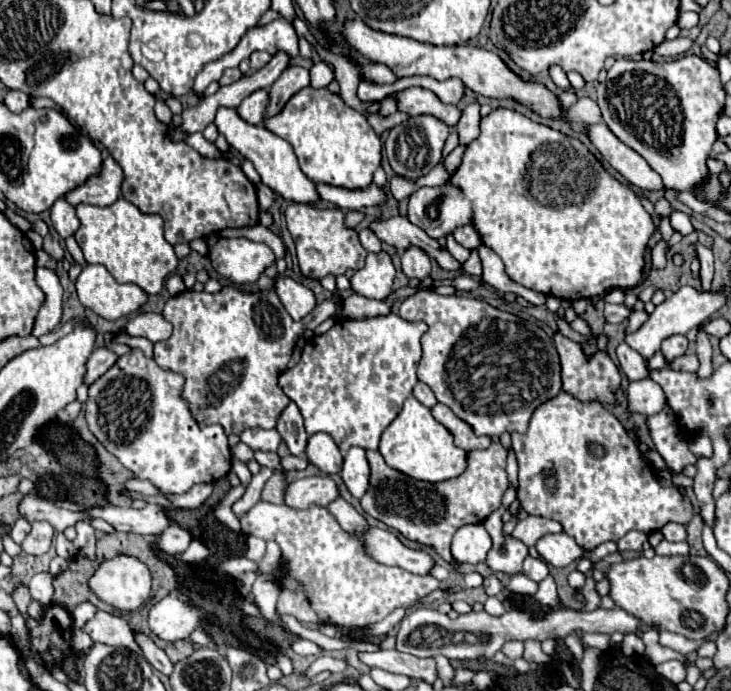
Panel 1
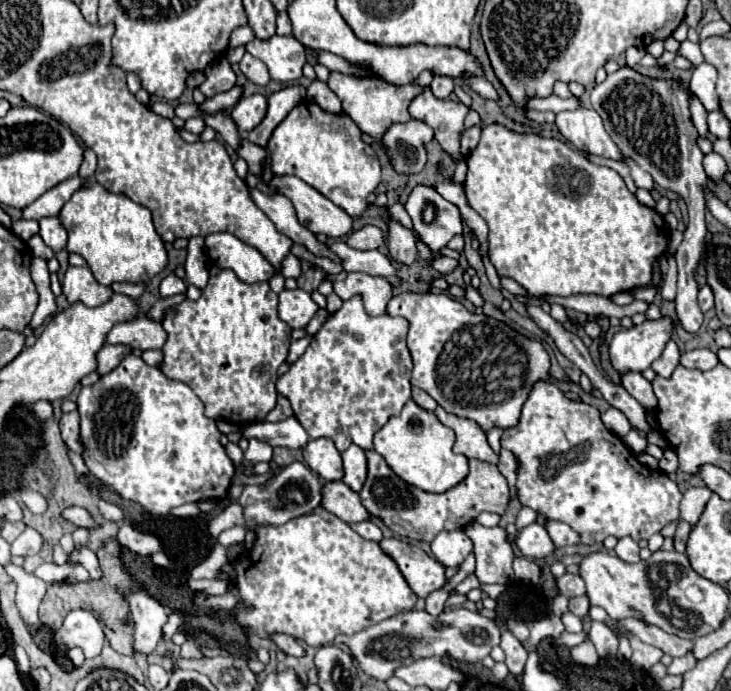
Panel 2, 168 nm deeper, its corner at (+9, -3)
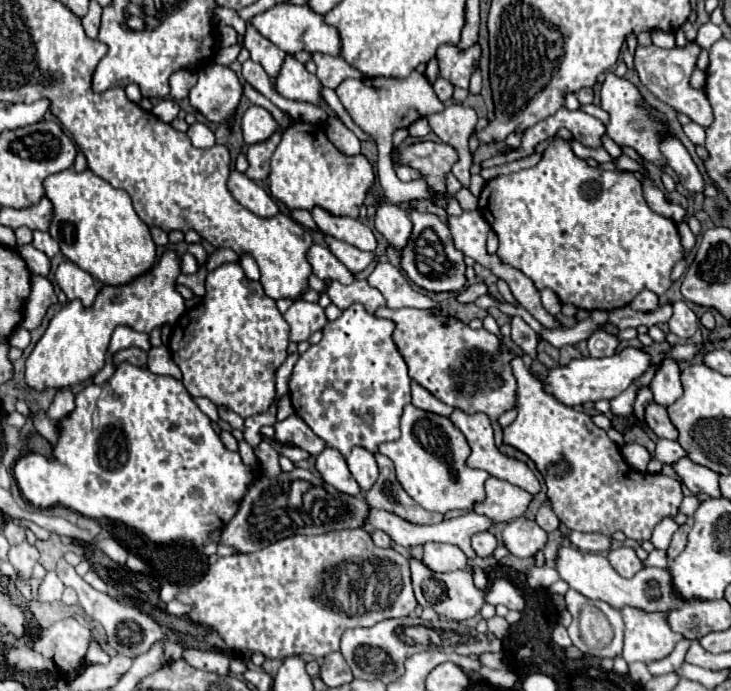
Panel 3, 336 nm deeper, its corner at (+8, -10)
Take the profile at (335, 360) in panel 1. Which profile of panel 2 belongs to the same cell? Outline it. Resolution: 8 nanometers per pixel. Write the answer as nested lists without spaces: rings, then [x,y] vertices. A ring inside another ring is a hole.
[[[361,296],[349,298],[347,302],[343,302],[343,306],[341,306],[335,314],[331,314],[331,316],[327,318],[327,322],[321,326],[321,330],[311,338],[311,344],[307,346],[305,354],[303,354],[297,362],[293,362],[293,364],[289,366],[289,370],[277,380],[277,392],[283,394],[285,398],[289,398],[289,402],[291,402],[291,406],[293,406],[293,412],[295,412],[295,418],[301,422],[301,426],[305,428],[305,432],[309,434],[309,438],[331,438],[331,440],[335,442],[335,446],[337,446],[339,452],[345,452],[351,444],[357,444],[357,446],[361,446],[361,448],[365,448],[365,450],[371,450],[371,448],[373,448],[373,436],[375,436],[375,432],[377,432],[391,416],[397,416],[397,414],[401,412],[403,404],[411,398],[409,378],[411,378],[411,368],[413,368],[413,366],[411,366],[411,354],[409,354],[407,344],[405,344],[407,330],[409,330],[409,322],[407,322],[405,318],[393,318],[393,316],[389,316],[389,314],[369,316],[369,314],[365,312],[365,308],[363,308]]]

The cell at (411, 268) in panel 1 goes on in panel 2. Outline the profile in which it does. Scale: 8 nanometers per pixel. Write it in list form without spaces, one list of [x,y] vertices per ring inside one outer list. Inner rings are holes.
[[[389,220],[389,238],[387,238],[387,248],[393,260],[411,264],[417,260],[417,246],[415,246],[415,234],[413,230],[405,228],[397,220]]]

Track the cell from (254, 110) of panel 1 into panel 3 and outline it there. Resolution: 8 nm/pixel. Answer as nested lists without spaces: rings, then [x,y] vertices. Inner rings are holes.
[[[250,105],[246,109],[246,113],[242,115],[240,121],[242,127],[242,135],[244,135],[244,143],[252,145],[252,143],[260,143],[266,141],[278,127],[276,119],[272,117],[270,111],[266,111],[264,107],[258,105]]]

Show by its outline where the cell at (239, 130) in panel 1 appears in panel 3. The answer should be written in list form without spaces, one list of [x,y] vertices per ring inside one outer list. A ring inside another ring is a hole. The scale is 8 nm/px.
[[[314,207],[310,213],[312,213],[320,233],[330,235],[334,239],[340,239],[344,243],[350,243],[362,251],[374,251],[376,249],[376,239],[372,235],[370,227],[362,225],[358,219],[336,217],[322,207]]]

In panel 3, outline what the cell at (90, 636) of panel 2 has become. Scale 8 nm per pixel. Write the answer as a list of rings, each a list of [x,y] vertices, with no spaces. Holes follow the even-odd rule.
[[[92,637],[90,639],[90,645],[88,645],[88,651],[84,655],[84,661],[86,663],[108,663],[110,657],[104,653],[104,649],[100,647],[100,643]]]

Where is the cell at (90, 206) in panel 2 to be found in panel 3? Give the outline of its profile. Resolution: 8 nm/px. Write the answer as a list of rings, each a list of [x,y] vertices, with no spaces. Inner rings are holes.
[[[74,169],[54,173],[46,177],[44,189],[46,189],[46,197],[54,203],[54,219],[50,223],[48,233],[58,241],[60,251],[64,253],[66,259],[74,261],[80,269],[88,271],[92,277],[112,287],[128,285],[134,279],[152,271],[152,267],[158,261],[156,243],[152,241],[148,225],[136,215],[130,195],[126,191],[114,189],[110,183],[96,177],[90,169],[86,169],[84,173],[76,173]]]

